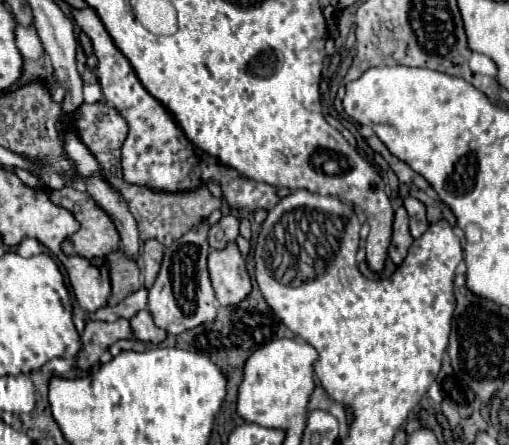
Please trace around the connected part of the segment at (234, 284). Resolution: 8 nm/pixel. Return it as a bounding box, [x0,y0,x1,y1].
[208,243,252,305]

